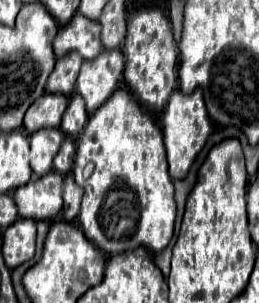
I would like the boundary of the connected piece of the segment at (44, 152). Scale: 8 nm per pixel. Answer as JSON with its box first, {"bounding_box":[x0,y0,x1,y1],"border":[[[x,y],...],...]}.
{"bounding_box":[30,128,62,176],"border":[[[40,128],[30,134],[30,166],[36,176],[52,170],[52,160],[60,150],[62,138],[60,128]]]}

